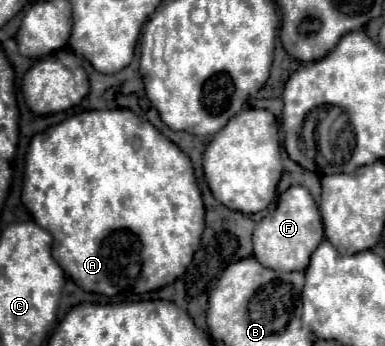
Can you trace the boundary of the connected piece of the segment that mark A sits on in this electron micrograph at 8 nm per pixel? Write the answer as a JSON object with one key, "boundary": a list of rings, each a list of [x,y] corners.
{"boundary":[[[90,110],[32,138],[22,202],[52,238],[52,256],[86,292],[146,294],[172,284],[188,268],[204,232],[204,202],[190,158],[132,110]]]}

